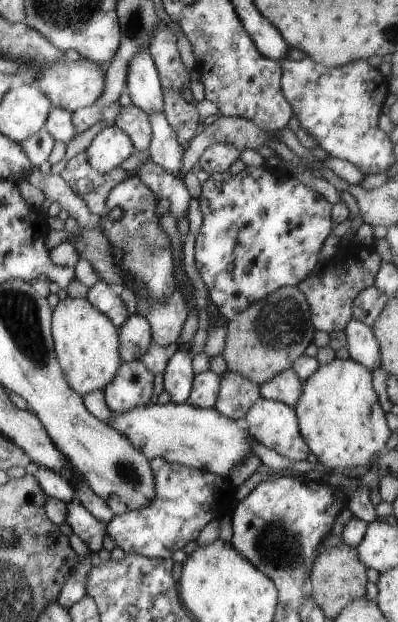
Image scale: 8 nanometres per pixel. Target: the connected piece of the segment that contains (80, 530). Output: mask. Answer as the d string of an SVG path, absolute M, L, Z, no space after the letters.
M72 500L66 506L66 523L74 534L88 546L90 553L98 553L102 548L107 527L98 521L78 500Z

